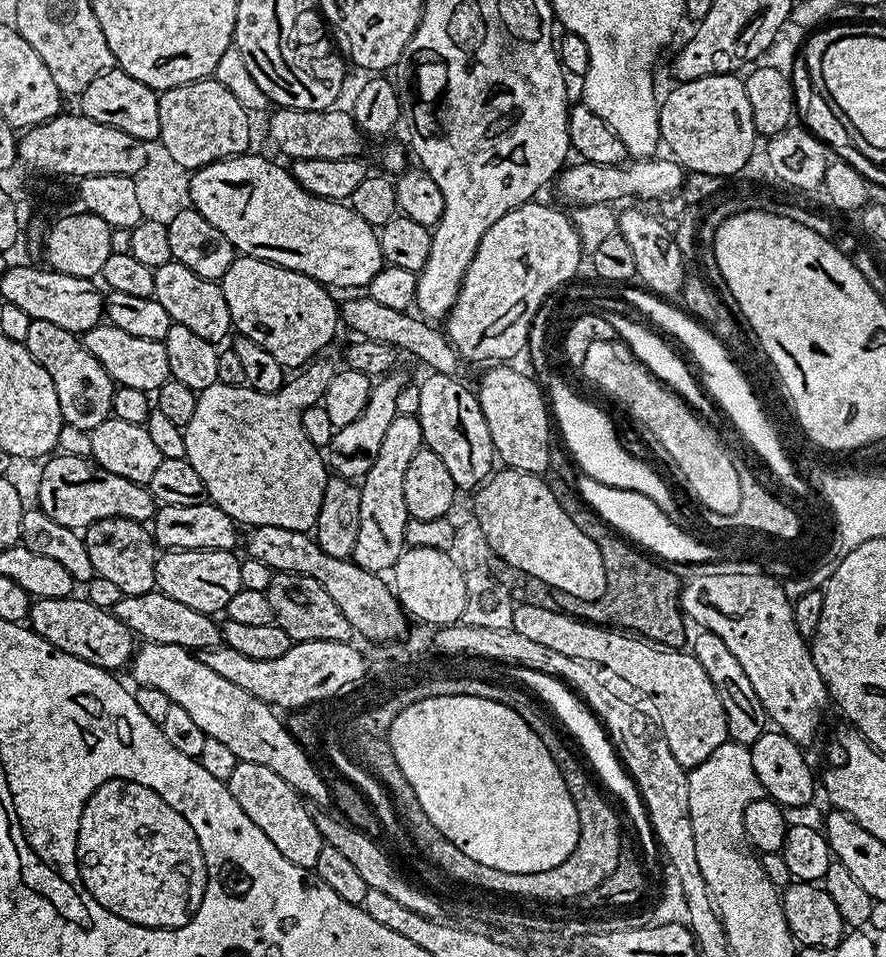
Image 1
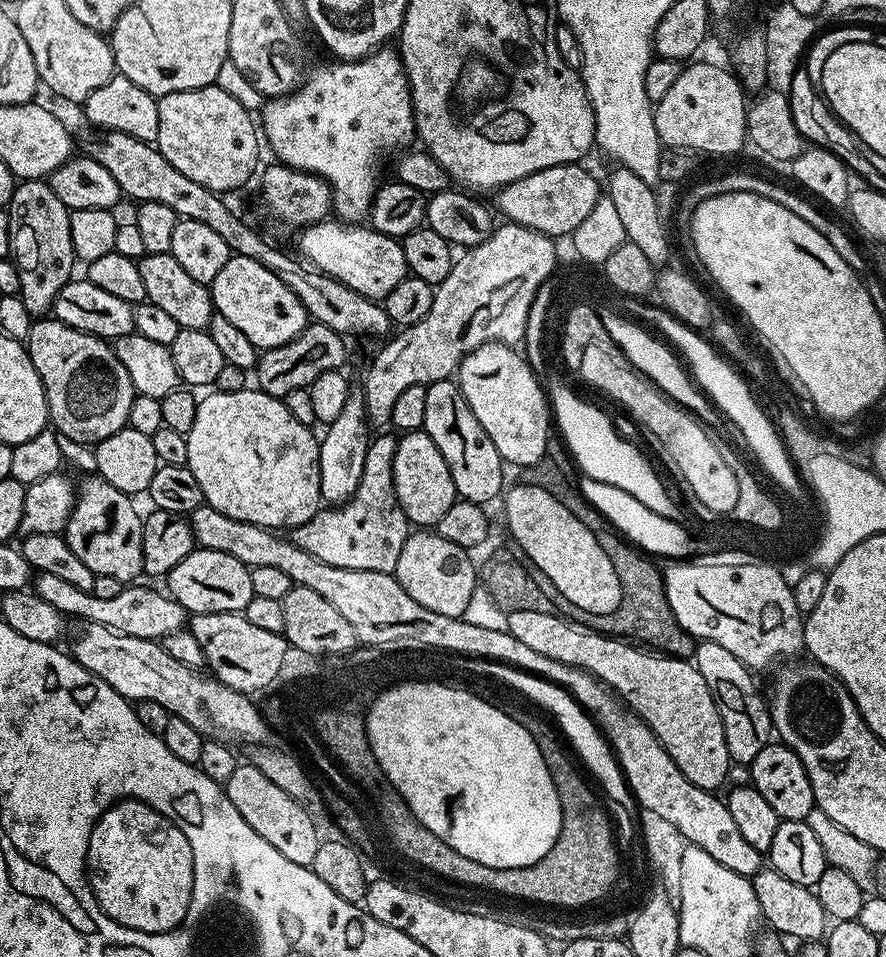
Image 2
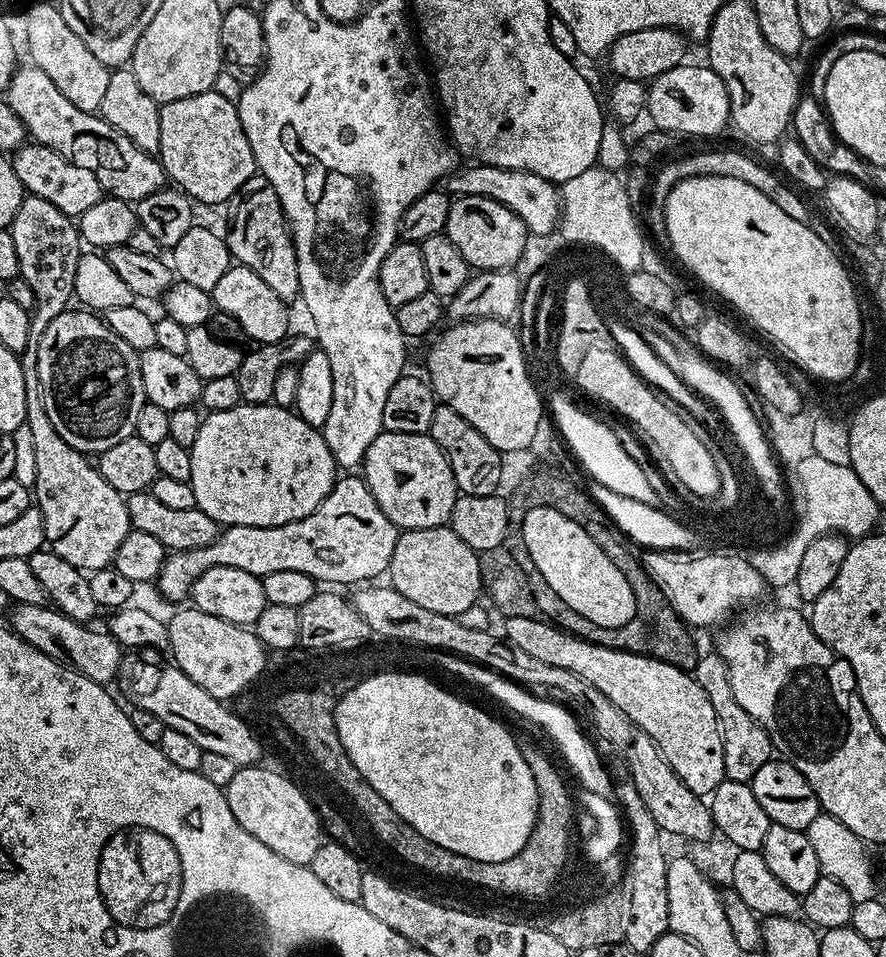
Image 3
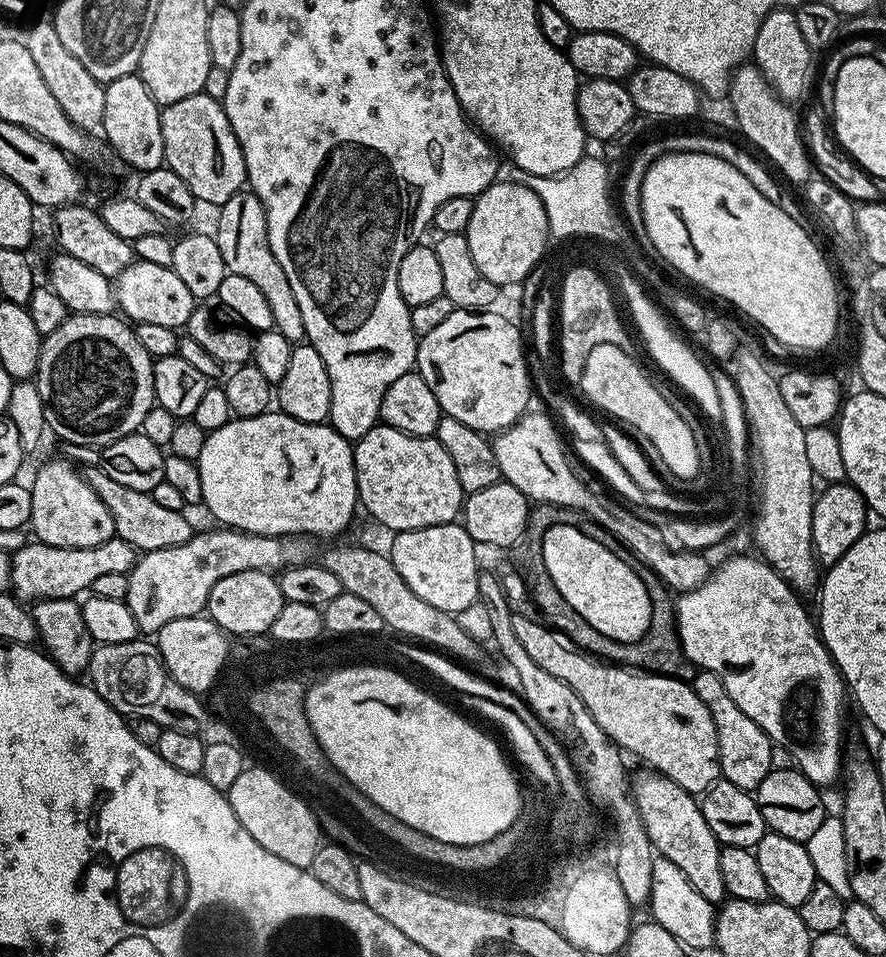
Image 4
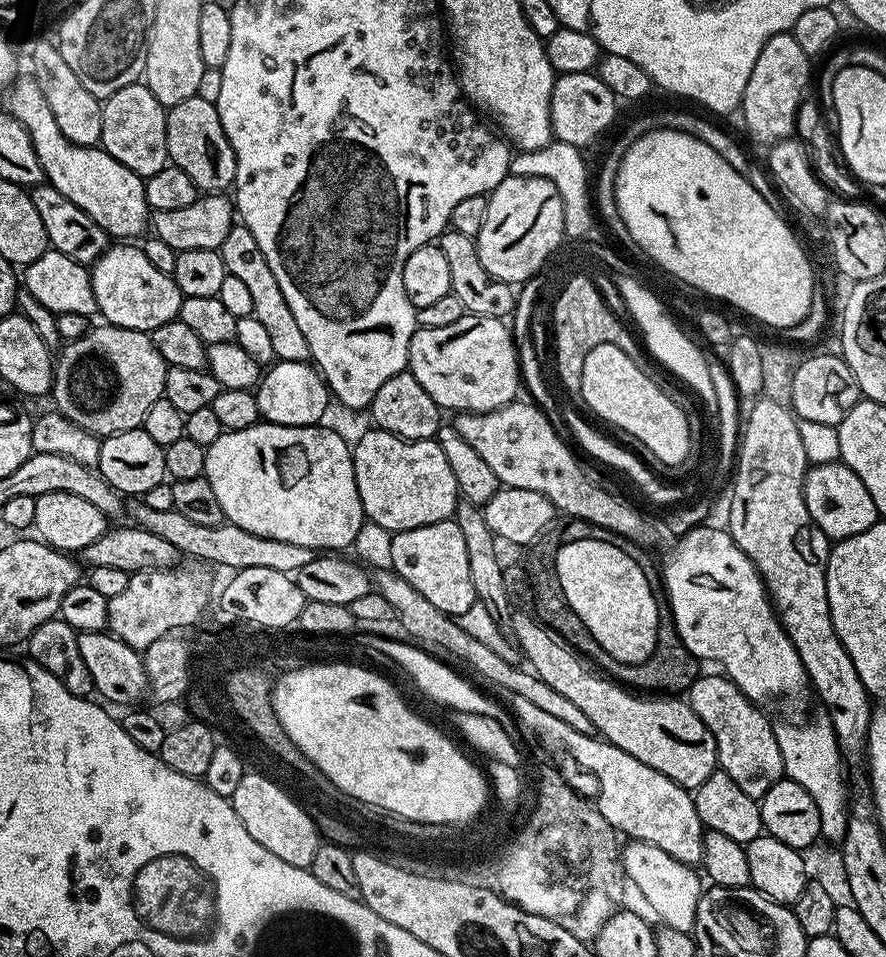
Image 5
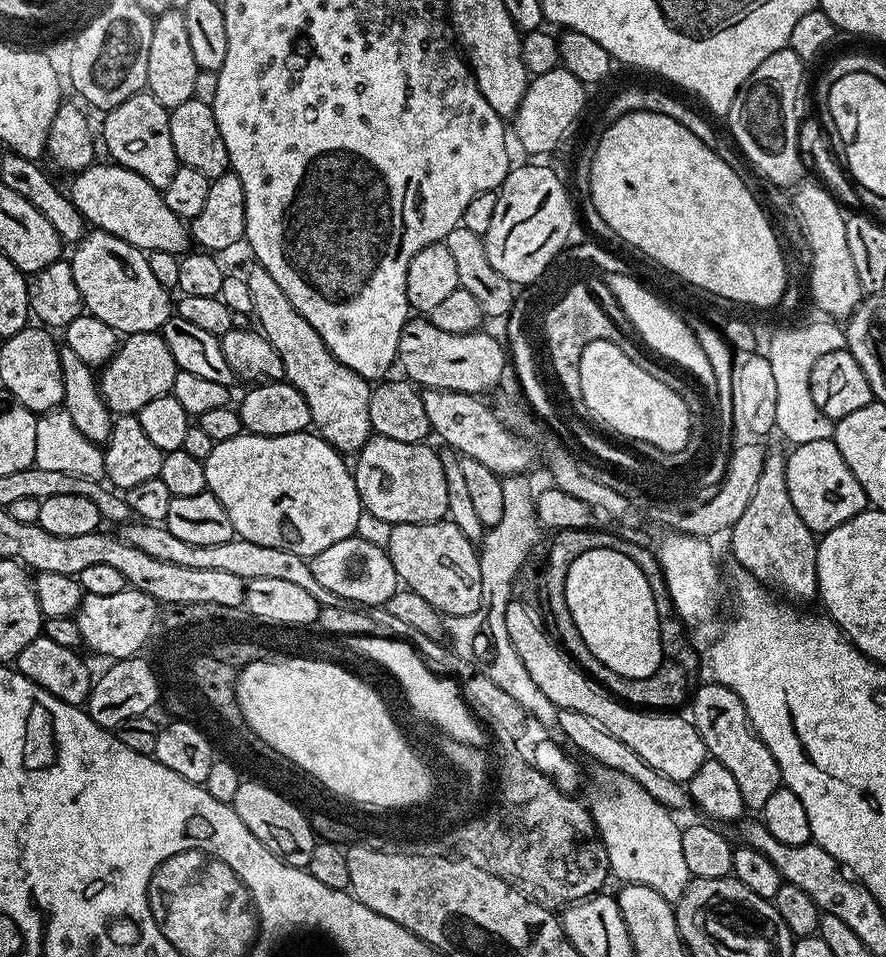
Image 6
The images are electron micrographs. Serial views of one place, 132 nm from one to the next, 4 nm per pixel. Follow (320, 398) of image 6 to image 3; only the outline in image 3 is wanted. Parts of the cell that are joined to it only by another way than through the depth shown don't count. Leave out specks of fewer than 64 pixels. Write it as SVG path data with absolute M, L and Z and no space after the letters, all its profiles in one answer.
M257 174L240 188L232 206L232 221L228 224L226 239L233 261L241 268L254 270L254 274L258 274L258 278L278 294L278 298L285 302L295 301L300 295L298 258L278 194L274 194L264 177Z

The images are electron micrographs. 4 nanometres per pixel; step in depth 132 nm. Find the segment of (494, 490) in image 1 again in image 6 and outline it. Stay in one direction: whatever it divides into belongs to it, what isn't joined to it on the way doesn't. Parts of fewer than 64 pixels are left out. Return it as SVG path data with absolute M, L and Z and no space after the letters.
M617 548L586 551L581 556L578 556L574 562L572 562L569 573L566 574L565 594L566 606L570 608L572 616L576 616L574 626L577 627L578 633L582 636L582 640L586 646L589 647L589 651L595 656L598 662L602 662L602 666L612 670L616 676L620 677L621 680L648 680L650 678L650 674L659 672L666 659L664 645L660 638L660 625L662 617L656 609L654 594L652 593L650 585L646 580L646 574L642 572L639 566L637 566L630 557L622 554Z

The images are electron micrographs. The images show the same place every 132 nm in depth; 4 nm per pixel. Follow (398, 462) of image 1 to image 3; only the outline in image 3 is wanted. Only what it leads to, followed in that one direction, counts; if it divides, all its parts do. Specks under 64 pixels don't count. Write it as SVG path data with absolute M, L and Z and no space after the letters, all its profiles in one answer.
M344 474L337 479L336 485L330 490L330 494L326 494L326 498L322 503L313 510L306 518L295 520L294 522L286 522L282 526L238 526L237 524L229 524L221 531L220 536L214 542L210 542L210 546L202 546L198 550L186 550L185 552L172 552L165 559L159 576L156 577L155 587L160 587L160 592L168 600L184 600L189 599L192 587L196 579L206 570L210 570L214 566L234 566L234 570L246 570L246 574L254 574L263 577L266 574L274 574L274 570L299 570L302 574L310 574L310 578L314 578L317 582L324 586L340 586L336 584L352 584L351 586L360 586L365 582L372 582L375 576L384 576L387 573L390 562L394 558L394 546L396 545L396 537L398 529L394 522L390 522L390 518L386 518L386 514L382 514L382 506L378 506L378 502L374 502L374 494L370 494L370 486L364 481L363 475L360 474Z

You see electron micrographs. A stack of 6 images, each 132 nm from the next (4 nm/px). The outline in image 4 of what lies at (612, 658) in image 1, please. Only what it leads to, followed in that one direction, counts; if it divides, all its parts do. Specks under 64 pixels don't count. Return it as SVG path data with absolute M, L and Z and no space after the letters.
M523 614L513 615L514 634L518 634L518 642L522 642L522 647L526 650L526 654L530 654L530 658L534 658L534 662L538 662L538 666L542 666L542 670L546 670L550 674L554 674L554 678L558 678L558 682L566 682L566 686L570 686L570 690L574 690L574 694L578 694L578 698L582 698L582 702L586 702L586 710L590 710L590 714L594 714L594 722L598 722L598 726L602 726L602 730L606 733L609 740L613 740L625 753L637 756L640 760L645 760L649 769L655 770L667 780L674 781L678 786L682 786L682 790L693 794L703 794L721 779L720 774L720 755L718 754L718 738L716 737L716 727L714 726L714 718L710 718L710 710L706 706L706 702L702 702L702 698L698 698L698 694L694 694L691 683L683 680L675 680L674 678L666 678L665 676L655 676L652 672L643 670L633 670L623 666L617 666L611 662L597 662L586 652L581 652L569 646L562 639L559 632L551 629L546 624L539 624L530 618L526 618Z

